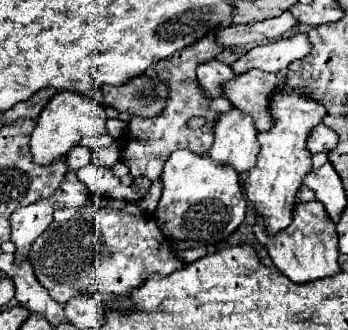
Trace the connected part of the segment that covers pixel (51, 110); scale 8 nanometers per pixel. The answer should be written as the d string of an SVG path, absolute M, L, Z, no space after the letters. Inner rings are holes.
M61 91L53 97L53 101L49 101L49 105L45 105L45 109L41 111L39 119L37 119L37 127L31 135L31 157L33 161L37 161L37 165L51 165L63 157L67 157L69 149L79 145L83 137L97 137L97 135L105 135L107 127L105 127L105 111L89 97L79 95L79 93L69 93L69 91Z

